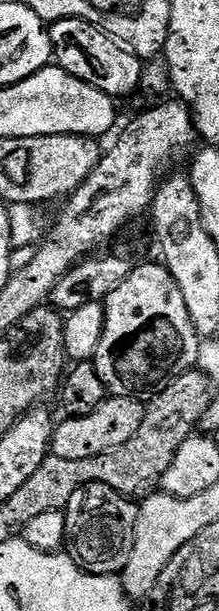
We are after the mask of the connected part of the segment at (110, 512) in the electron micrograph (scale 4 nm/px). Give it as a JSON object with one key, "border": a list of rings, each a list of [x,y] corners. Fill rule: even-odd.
{"border":[[[84,484],[62,510],[66,522],[66,548],[73,562],[93,576],[114,576],[123,573],[126,562],[130,562],[130,550],[134,550],[134,526],[140,513],[139,507],[129,497],[121,496],[105,484]]]}

